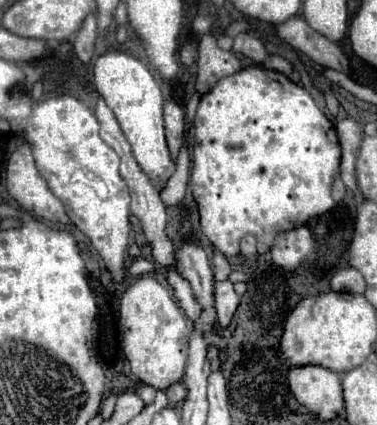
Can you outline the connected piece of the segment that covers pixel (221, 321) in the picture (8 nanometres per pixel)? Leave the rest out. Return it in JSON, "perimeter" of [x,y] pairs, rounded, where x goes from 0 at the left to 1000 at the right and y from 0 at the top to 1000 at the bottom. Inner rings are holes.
{"perimeter":[[[613,661],[570,666],[570,732],[576,732],[576,765],[586,774],[607,769],[629,718],[634,718],[634,694],[618,685],[618,666]]]}

